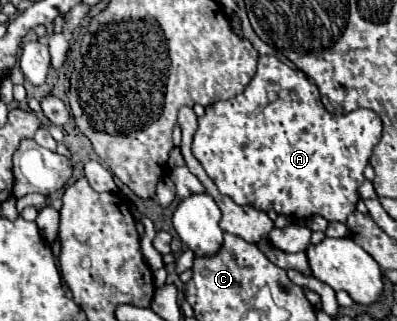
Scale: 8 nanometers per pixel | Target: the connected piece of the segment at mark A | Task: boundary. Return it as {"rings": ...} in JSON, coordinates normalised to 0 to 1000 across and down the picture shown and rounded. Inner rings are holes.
{"rings":[[[662,171],[652,184],[652,209],[647,209],[647,227],[642,240],[622,259],[622,271],[612,277],[612,290],[592,296],[587,308],[572,308],[572,315],[542,315],[531,321],[521,340],[516,340],[516,358],[501,364],[501,402],[486,427],[486,452],[481,452],[481,470],[486,483],[501,495],[501,508],[511,514],[511,526],[521,533],[521,545],[547,570],[552,595],[572,614],[582,614],[597,639],[637,639],[642,651],[657,651],[657,657],[693,657],[693,664],[713,664],[713,670],[743,670],[743,676],[783,676],[783,670],[814,670],[824,688],[854,688],[854,695],[869,695],[874,676],[894,657],[894,639],[904,626],[899,614],[899,589],[904,576],[919,564],[914,551],[914,526],[924,520],[929,508],[929,489],[935,489],[935,470],[945,458],[945,445],[955,445],[955,421],[960,421],[960,371],[950,352],[929,346],[929,340],[899,340],[889,352],[874,352],[869,358],[834,358],[819,346],[814,321],[809,321],[809,302],[804,302],[804,277],[793,259],[783,259],[768,234],[758,234],[753,221],[723,209],[713,190],[703,190],[698,178],[688,171]]]}

